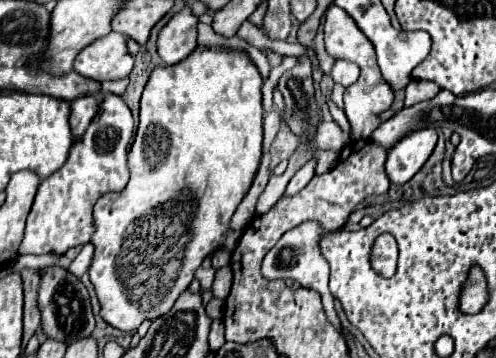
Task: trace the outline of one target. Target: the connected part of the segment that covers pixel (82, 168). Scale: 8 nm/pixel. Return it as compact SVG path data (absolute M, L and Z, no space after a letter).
M103 94L99 112L87 128L81 142L71 148L67 164L59 172L41 180L33 202L25 238L19 254L65 254L71 246L89 242L93 232L93 204L107 192L119 192L127 186L127 148L133 138L133 116L121 96Z

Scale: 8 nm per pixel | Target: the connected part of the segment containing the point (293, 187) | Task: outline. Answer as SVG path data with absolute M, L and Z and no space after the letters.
M309 160L309 162L291 178L285 194L287 194L287 196L293 196L293 194L297 194L301 188L305 188L305 184L315 176L315 166L317 166L317 162L315 162L315 160Z

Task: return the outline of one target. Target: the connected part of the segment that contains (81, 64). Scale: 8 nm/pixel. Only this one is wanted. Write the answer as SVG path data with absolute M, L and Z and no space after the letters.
M111 32L87 48L83 48L75 58L75 72L97 82L127 78L133 70L133 58L127 52L125 36Z

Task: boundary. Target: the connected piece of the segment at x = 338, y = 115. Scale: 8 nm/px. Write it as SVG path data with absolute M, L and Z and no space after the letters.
M327 98L327 104L329 104L329 110L331 110L331 116L333 116L333 120L347 132L347 134L351 134L351 130L349 130L349 120L347 120L347 116L345 116L345 112L341 110L341 108L337 108L335 104L331 104L331 100Z

